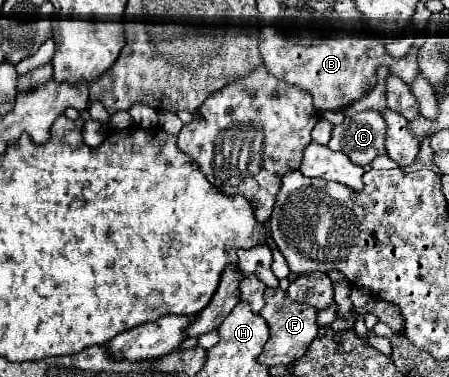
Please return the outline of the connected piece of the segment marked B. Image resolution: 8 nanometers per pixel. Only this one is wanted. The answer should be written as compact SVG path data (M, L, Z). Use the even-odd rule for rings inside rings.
M261 27L259 51L269 73L311 93L317 111L339 111L367 95L377 83L379 67L387 67L391 75L401 77L407 85L411 85L419 75L417 47L411 47L405 57L395 59L387 53L385 41L369 37L329 37L329 43L299 45L283 37L275 27Z

